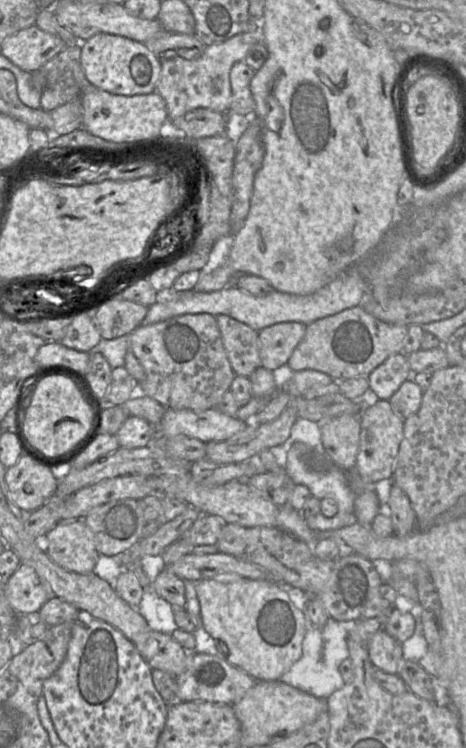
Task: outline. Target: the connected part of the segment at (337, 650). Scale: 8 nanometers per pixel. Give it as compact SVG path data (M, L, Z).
M329 617L322 628L323 653L320 657L309 657L302 654L301 658L281 676L280 680L324 701L333 692L343 688L346 683L339 672L339 665L350 657L347 646L350 623L352 622L339 622Z

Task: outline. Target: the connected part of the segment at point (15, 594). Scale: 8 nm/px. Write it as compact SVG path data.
M21 563L5 587L6 597L18 615L39 612L51 593L31 566Z

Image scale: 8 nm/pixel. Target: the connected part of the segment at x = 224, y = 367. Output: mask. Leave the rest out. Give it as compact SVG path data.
M208 313L184 314L151 325L140 325L130 334L130 349L146 373L138 392L158 401L166 409L202 412L215 407L236 376L223 346L216 317Z

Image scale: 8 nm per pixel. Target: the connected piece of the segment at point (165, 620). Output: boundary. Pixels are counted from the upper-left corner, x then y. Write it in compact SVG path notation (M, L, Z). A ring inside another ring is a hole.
M143 587L142 599L137 610L153 631L172 635L178 628L173 605L158 596L153 588Z

